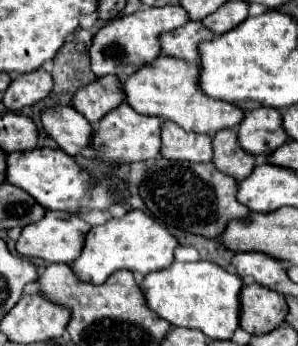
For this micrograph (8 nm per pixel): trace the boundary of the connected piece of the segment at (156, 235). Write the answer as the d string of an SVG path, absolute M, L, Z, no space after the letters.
M135 209L119 219L113 217L107 223L93 227L85 237L81 255L75 259L71 267L81 281L101 285L109 279L109 275L113 275L119 269L129 269L139 275L161 271L175 261L173 253L177 247L179 247L179 241L165 226L157 223L152 216L141 209Z

